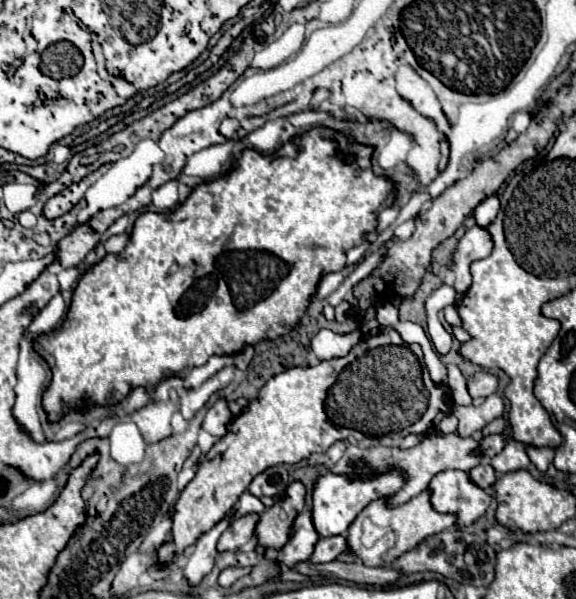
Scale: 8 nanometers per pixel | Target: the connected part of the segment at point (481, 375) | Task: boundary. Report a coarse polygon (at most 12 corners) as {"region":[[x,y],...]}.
{"region":[[478,371],[468,377],[472,399],[488,397],[498,387],[498,379]]}

